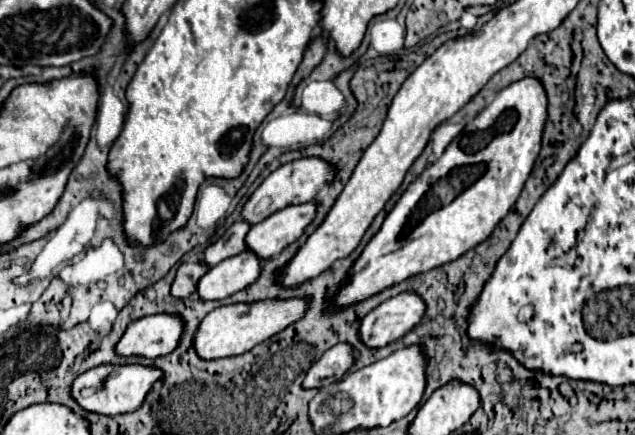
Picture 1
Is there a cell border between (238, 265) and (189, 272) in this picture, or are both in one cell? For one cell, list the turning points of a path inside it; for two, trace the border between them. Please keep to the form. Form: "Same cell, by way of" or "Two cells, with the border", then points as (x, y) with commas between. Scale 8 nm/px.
Two cells, with the border (195, 294), (196, 285), (198, 284), (200, 277), (203, 277), (204, 273), (206, 273), (206, 271), (209, 268)

